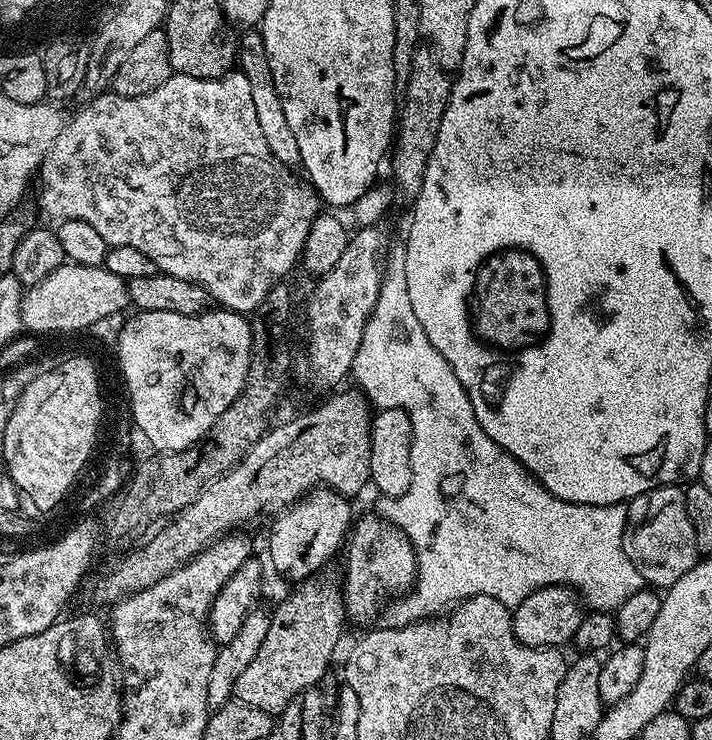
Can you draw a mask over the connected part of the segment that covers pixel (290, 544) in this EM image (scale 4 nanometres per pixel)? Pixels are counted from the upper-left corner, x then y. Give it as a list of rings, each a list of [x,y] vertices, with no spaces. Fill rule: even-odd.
[[[321,486],[321,487],[312,489],[312,491],[309,492],[308,495],[304,497],[304,499],[296,501],[296,503],[291,504],[289,508],[285,508],[283,512],[279,513],[279,515],[277,515],[275,519],[273,519],[276,521],[273,522],[272,533],[270,533],[268,536],[268,560],[269,561],[267,560],[267,563],[270,565],[270,568],[271,568],[270,563],[272,563],[273,570],[276,571],[278,575],[285,576],[286,579],[292,580],[291,582],[302,581],[306,579],[308,576],[314,576],[316,575],[317,572],[321,571],[321,569],[323,569],[325,565],[327,565],[324,563],[326,563],[327,560],[330,559],[331,556],[335,554],[336,550],[338,552],[345,545],[346,537],[349,535],[350,529],[354,524],[354,515],[352,516],[352,508],[348,504],[351,504],[349,497],[344,496],[340,492],[334,491],[333,488],[326,488]]]

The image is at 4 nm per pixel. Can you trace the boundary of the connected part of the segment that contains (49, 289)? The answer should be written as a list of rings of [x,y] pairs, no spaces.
[[[66,262],[42,282],[31,285],[24,293],[22,322],[32,332],[84,332],[107,315],[121,314],[129,307],[128,281],[110,274],[104,267]]]

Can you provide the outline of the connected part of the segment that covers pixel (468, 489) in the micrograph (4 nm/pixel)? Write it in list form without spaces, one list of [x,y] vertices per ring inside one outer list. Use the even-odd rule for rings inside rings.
[[[389,251],[386,257],[384,281],[380,283],[378,302],[366,322],[366,330],[362,334],[362,346],[358,346],[358,354],[354,358],[352,372],[354,373],[354,380],[356,376],[357,382],[355,381],[355,383],[357,385],[364,384],[360,386],[362,386],[362,391],[369,401],[404,402],[400,400],[416,400],[410,490],[406,490],[406,494],[401,496],[381,499],[379,501],[381,503],[380,508],[378,508],[379,515],[383,516],[388,523],[402,529],[408,541],[411,542],[412,548],[416,551],[416,583],[403,596],[393,599],[386,608],[386,613],[388,612],[387,623],[391,627],[401,628],[407,624],[414,624],[418,620],[435,617],[437,614],[443,613],[449,606],[455,606],[460,601],[468,600],[472,596],[498,598],[498,602],[515,606],[522,602],[525,594],[539,588],[549,588],[551,584],[559,584],[575,590],[589,609],[598,612],[612,612],[620,608],[622,602],[626,602],[626,598],[630,598],[630,594],[638,594],[641,588],[645,587],[642,574],[638,574],[638,570],[634,570],[634,562],[630,562],[630,558],[626,558],[626,550],[622,550],[624,527],[628,521],[628,509],[624,504],[586,506],[585,504],[571,504],[565,500],[560,500],[554,494],[547,492],[510,453],[502,450],[502,446],[498,446],[498,442],[494,442],[494,438],[490,438],[490,434],[486,434],[486,430],[482,430],[482,426],[478,426],[478,418],[474,414],[474,410],[470,408],[470,398],[466,394],[462,382],[458,382],[458,378],[454,374],[454,370],[450,370],[446,358],[442,358],[442,354],[438,354],[438,350],[434,350],[434,346],[430,346],[430,338],[426,338],[426,330],[422,330],[422,322],[418,322],[418,318],[414,315],[414,306],[410,306],[410,290],[406,290],[403,251]]]

